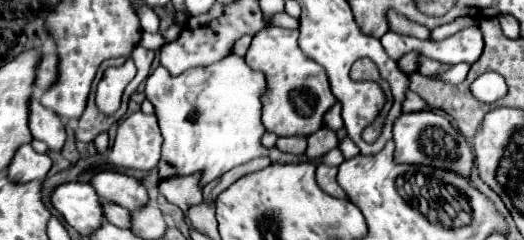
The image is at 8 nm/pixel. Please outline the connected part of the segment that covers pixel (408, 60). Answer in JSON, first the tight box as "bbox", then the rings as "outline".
{"bbox":[397,52,419,74],"outline":[[[407,52],[407,54],[403,54],[399,60],[397,60],[397,66],[405,72],[405,74],[413,74],[413,72],[417,72],[417,68],[419,68],[419,52]]]}

